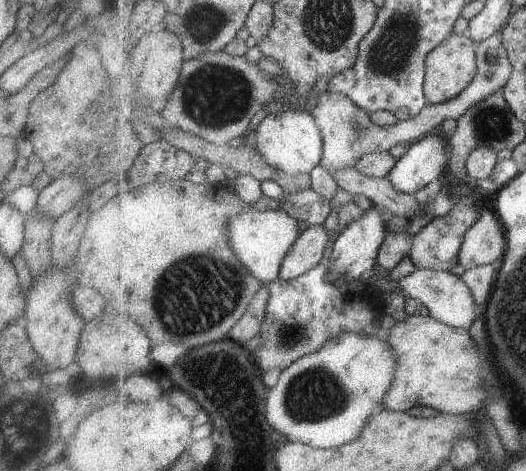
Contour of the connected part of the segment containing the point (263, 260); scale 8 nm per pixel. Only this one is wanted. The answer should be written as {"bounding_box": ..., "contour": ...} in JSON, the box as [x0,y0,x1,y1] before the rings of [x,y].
{"bounding_box":[229,209,301,284],"contour":[[[247,209],[233,217],[233,221],[229,221],[229,243],[237,257],[241,259],[241,263],[249,269],[249,273],[253,273],[253,277],[257,277],[261,283],[268,284],[280,277],[281,265],[289,255],[289,249],[301,237],[297,222],[298,220],[285,210]]]}

